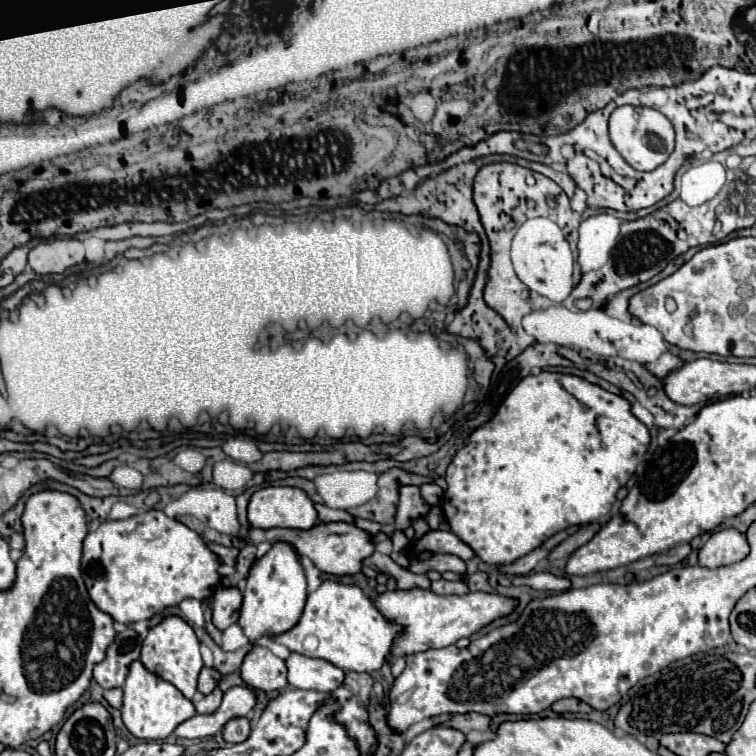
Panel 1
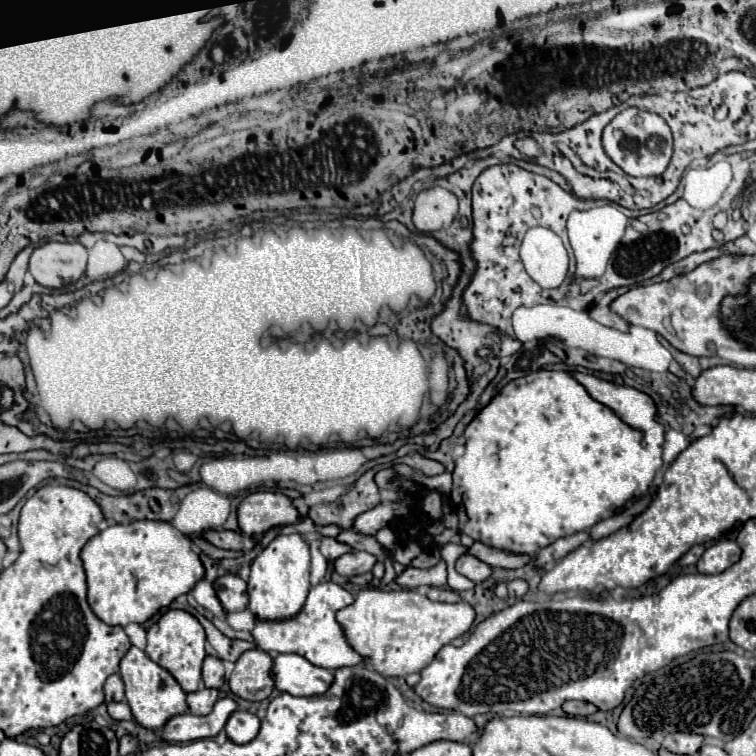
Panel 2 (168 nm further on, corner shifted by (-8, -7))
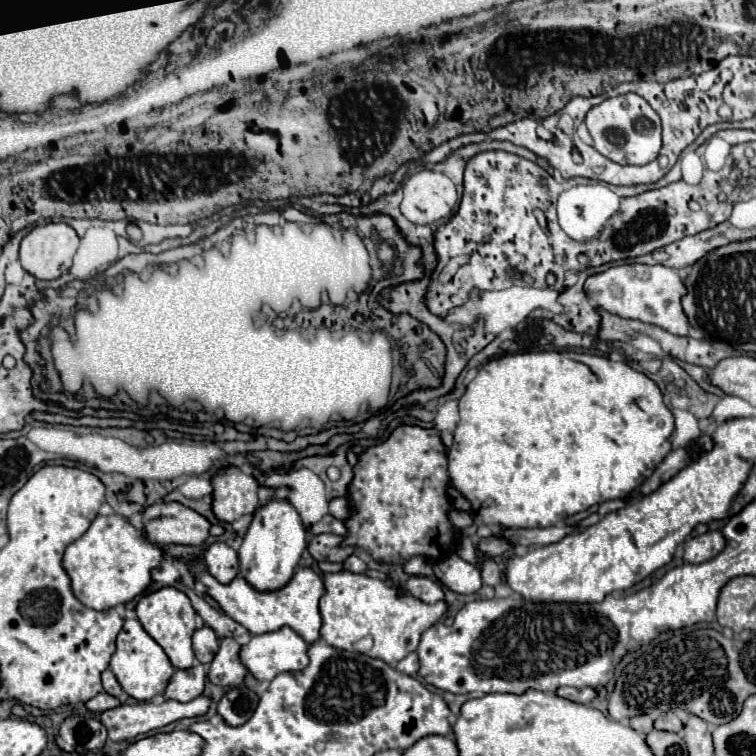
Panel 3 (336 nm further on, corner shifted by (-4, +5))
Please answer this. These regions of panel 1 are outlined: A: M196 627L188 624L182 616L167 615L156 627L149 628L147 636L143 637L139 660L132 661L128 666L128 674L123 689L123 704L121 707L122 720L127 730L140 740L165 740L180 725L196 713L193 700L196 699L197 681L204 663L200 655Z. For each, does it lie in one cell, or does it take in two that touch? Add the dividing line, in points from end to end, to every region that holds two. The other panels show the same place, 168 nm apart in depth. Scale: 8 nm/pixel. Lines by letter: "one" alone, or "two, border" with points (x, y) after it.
A: two, border (138, 660), (155, 674), (171, 682), (187, 698), (192, 700)

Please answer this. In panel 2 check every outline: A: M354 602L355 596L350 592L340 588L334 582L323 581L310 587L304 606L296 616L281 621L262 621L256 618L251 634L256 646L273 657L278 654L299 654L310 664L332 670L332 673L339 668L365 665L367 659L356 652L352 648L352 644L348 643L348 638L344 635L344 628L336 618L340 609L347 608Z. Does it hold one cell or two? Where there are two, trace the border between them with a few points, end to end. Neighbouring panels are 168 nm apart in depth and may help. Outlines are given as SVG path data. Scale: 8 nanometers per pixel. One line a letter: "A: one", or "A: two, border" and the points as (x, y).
A: one

